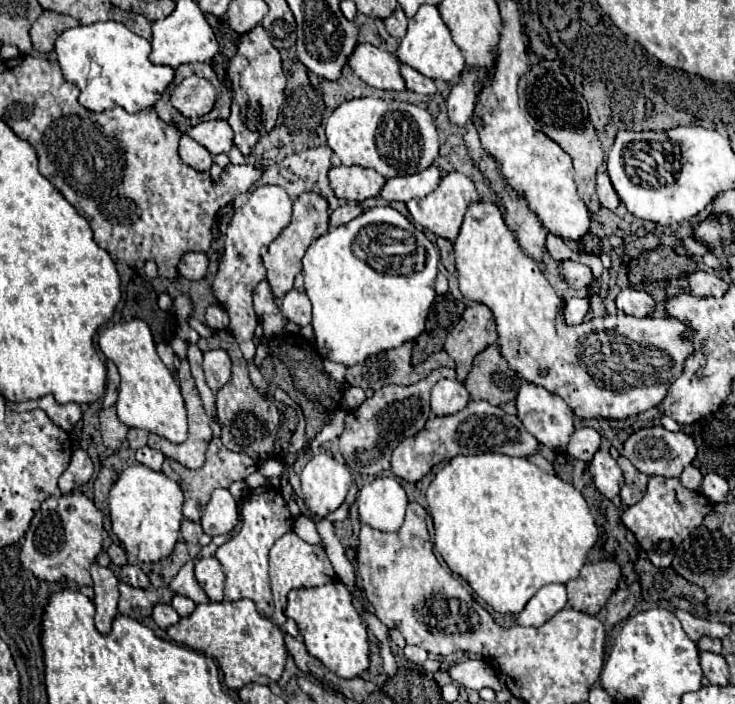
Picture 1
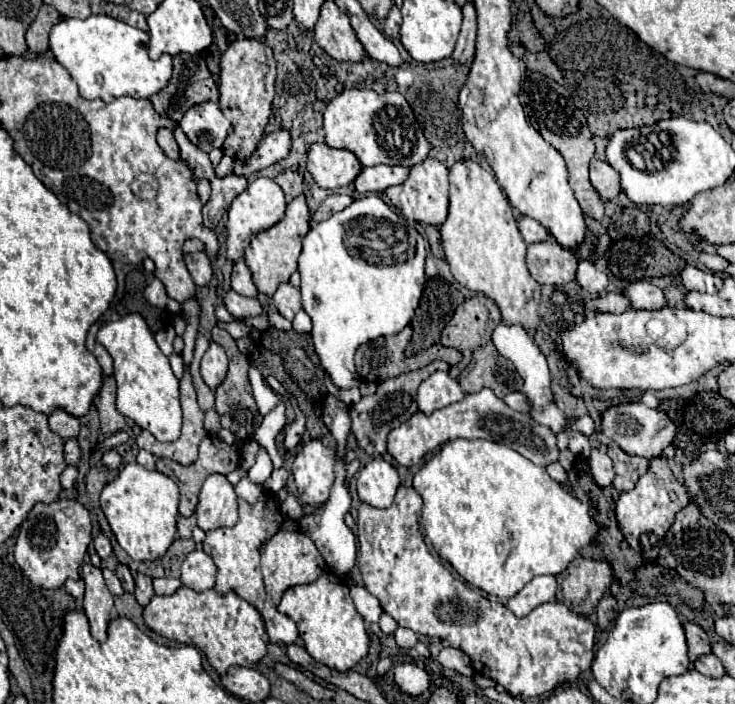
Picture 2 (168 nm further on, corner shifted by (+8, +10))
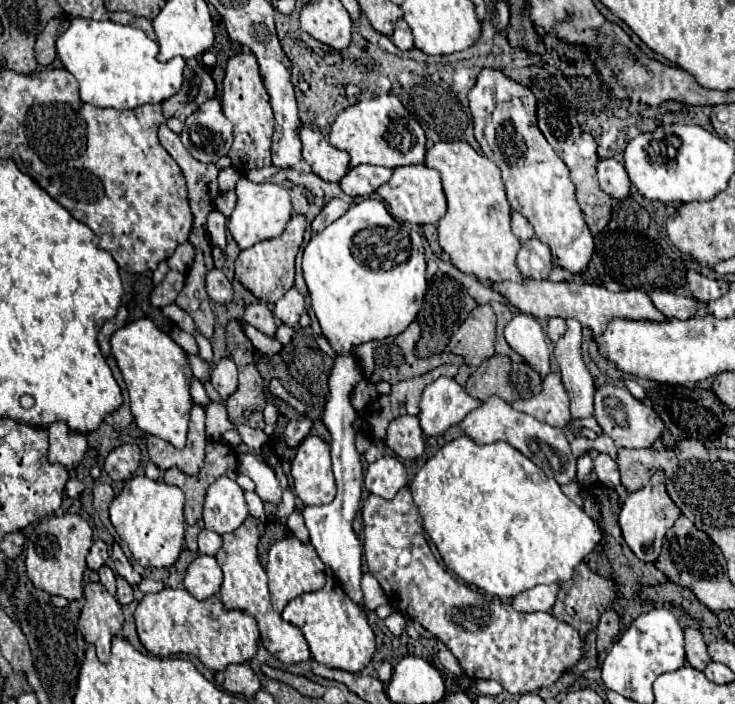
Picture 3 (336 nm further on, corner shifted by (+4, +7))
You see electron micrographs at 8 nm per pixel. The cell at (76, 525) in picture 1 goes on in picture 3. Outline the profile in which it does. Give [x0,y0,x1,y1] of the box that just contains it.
[25,512,93,600]

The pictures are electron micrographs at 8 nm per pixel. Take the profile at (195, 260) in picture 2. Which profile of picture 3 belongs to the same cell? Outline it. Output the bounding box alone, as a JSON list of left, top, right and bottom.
[205,268,233,304]

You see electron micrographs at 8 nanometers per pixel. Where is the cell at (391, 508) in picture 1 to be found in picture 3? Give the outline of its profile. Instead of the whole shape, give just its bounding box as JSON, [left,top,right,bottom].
[367,456,407,500]

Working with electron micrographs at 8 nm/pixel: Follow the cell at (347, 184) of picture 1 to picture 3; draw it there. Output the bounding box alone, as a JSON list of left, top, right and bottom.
[299,126,349,182]

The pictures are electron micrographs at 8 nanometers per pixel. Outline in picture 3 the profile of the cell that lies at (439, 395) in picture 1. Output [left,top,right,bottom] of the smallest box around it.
[419,376,481,436]

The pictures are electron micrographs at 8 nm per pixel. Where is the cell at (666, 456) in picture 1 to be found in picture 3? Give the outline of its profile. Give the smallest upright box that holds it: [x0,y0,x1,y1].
[593,384,665,448]

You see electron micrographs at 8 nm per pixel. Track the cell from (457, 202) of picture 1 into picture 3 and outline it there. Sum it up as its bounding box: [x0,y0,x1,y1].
[377,164,447,226]

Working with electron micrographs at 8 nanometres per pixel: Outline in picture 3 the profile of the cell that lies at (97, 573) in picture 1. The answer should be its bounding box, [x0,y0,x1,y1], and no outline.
[79,582,123,662]

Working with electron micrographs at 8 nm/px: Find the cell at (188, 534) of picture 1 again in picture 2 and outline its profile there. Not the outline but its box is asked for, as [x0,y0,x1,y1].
[177,515,197,539]

